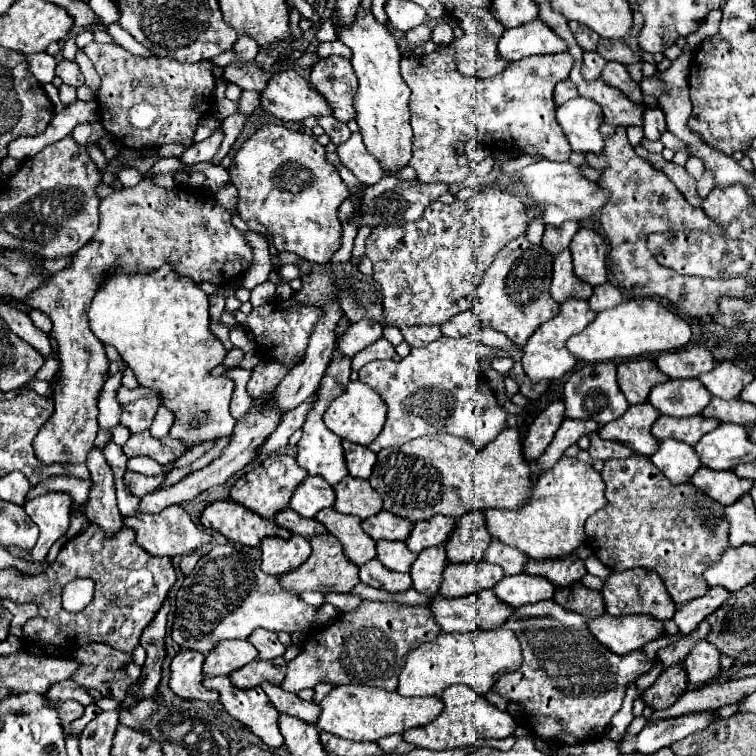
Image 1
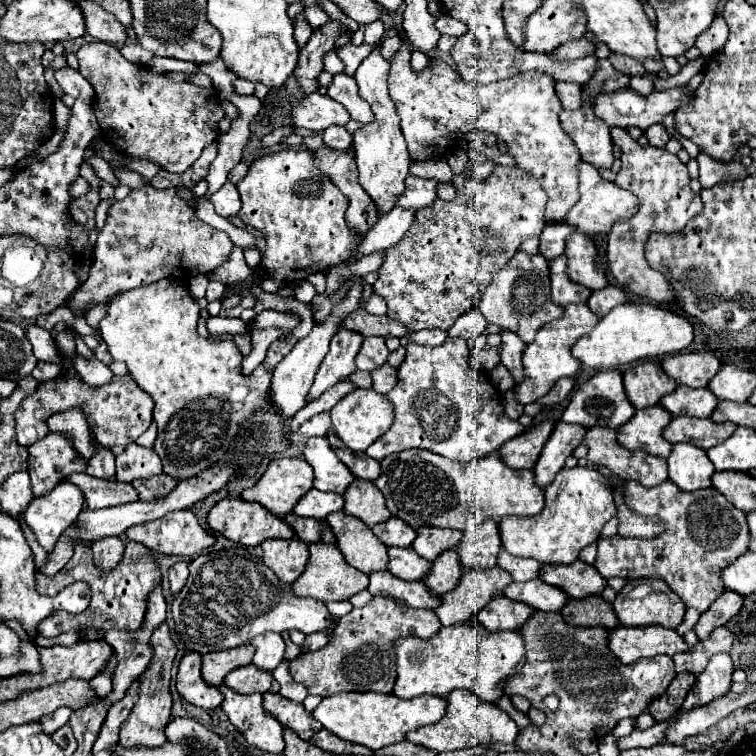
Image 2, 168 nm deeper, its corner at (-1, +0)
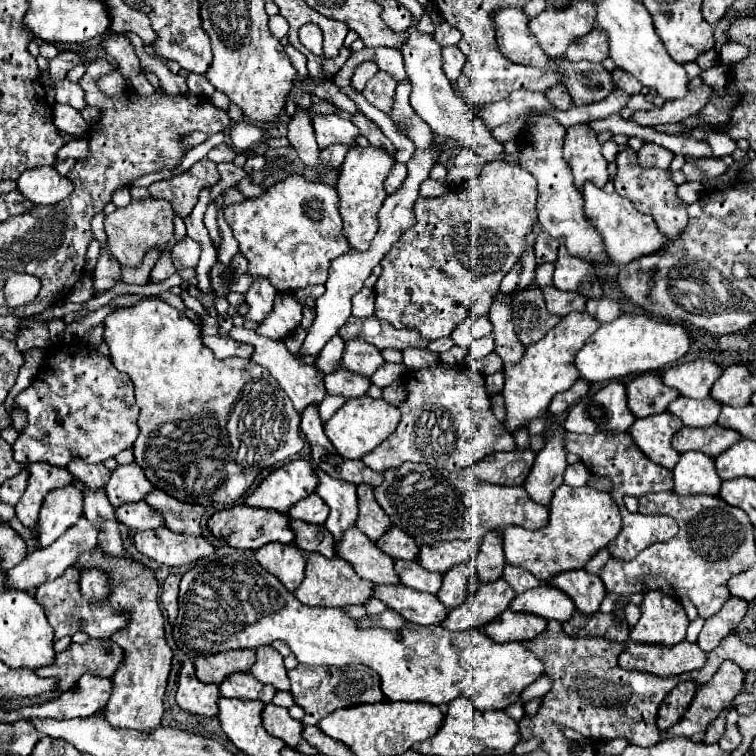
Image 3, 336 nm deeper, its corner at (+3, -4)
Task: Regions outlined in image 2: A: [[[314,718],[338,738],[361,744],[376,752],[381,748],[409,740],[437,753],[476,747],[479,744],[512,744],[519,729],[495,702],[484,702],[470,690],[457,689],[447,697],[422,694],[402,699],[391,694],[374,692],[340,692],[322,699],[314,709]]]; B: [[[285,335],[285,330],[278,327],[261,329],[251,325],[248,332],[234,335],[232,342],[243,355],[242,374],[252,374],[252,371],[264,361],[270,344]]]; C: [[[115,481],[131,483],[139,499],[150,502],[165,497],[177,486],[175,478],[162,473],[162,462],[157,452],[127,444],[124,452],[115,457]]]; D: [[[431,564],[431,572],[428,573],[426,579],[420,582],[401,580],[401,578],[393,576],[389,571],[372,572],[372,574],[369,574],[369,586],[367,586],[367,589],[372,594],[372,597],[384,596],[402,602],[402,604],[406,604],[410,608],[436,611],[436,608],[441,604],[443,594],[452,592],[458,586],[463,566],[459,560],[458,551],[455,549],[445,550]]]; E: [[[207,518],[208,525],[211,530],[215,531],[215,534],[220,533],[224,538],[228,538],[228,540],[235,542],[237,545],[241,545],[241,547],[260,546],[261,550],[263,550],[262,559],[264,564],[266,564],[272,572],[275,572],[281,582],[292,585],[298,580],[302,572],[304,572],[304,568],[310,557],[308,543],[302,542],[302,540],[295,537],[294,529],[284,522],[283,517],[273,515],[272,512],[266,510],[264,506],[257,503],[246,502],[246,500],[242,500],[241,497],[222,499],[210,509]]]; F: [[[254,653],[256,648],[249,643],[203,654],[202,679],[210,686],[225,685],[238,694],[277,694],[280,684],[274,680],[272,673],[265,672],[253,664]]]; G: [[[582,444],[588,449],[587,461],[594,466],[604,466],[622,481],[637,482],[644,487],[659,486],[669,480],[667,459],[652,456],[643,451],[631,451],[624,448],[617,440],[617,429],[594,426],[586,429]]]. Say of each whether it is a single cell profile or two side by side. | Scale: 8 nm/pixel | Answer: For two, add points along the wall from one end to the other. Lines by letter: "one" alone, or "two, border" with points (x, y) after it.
A: two, border (447, 697), (445, 713), (434, 723), (411, 730), (405, 736), (407, 738)
B: two, border (249, 331), (252, 348), (243, 357)
C: two, border (161, 473), (147, 478), (133, 479), (130, 482)
D: two, border (423, 580), (423, 583), (431, 592), (441, 596)
E: two, border (294, 537), (269, 538), (259, 545)
F: two, border (252, 663), (236, 667), (230, 671), (223, 678), (223, 684)
G: one

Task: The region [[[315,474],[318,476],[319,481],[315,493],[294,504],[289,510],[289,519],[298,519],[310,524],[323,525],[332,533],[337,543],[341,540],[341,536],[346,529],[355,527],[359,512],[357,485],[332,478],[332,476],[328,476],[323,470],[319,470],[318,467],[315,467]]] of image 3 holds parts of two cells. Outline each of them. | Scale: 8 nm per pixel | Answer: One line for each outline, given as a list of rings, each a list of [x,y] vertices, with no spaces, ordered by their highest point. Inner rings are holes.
[[[315,467],[315,474],[319,481],[315,493],[329,508],[329,516],[323,526],[332,533],[337,543],[346,529],[355,527],[359,512],[357,485],[332,478],[318,467]]]
[[[313,493],[294,504],[289,510],[289,519],[303,520],[303,522],[324,525],[329,516],[329,508],[326,502]]]

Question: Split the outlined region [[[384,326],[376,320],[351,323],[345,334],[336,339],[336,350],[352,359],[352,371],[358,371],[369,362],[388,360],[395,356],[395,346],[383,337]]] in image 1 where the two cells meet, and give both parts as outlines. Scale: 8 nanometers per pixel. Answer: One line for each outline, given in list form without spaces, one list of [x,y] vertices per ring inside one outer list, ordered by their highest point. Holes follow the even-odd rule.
[[[359,320],[351,323],[345,334],[340,339],[336,339],[336,350],[343,356],[353,356],[360,350],[383,337],[384,326],[376,320]]]
[[[385,337],[379,338],[379,340],[353,356],[352,371],[360,370],[369,362],[392,359],[395,354],[395,346],[389,340],[386,340]]]

